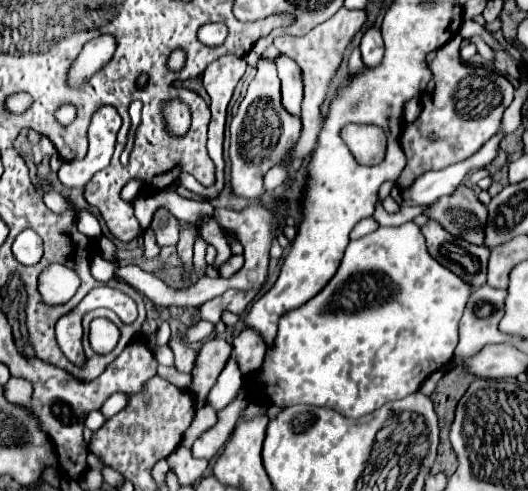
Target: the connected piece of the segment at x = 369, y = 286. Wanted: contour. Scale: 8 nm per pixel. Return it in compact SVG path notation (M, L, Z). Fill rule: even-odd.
M413 221L401 227L379 227L357 241L349 241L333 279L297 311L281 315L273 347L267 349L259 373L249 377L249 391L255 399L277 407L307 403L335 409L349 419L373 413L389 401L419 391L431 373L453 359L457 325L471 291L471 285L429 255Z

